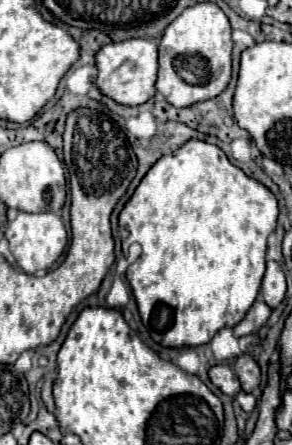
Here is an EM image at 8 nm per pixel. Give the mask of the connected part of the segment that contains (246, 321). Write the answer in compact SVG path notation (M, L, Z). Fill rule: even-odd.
M256 299L256 303L250 307L250 311L246 313L246 317L234 327L234 335L236 337L242 337L242 335L252 335L252 333L258 333L258 329L262 325L266 325L268 317L270 317L272 309L262 301L262 299Z

